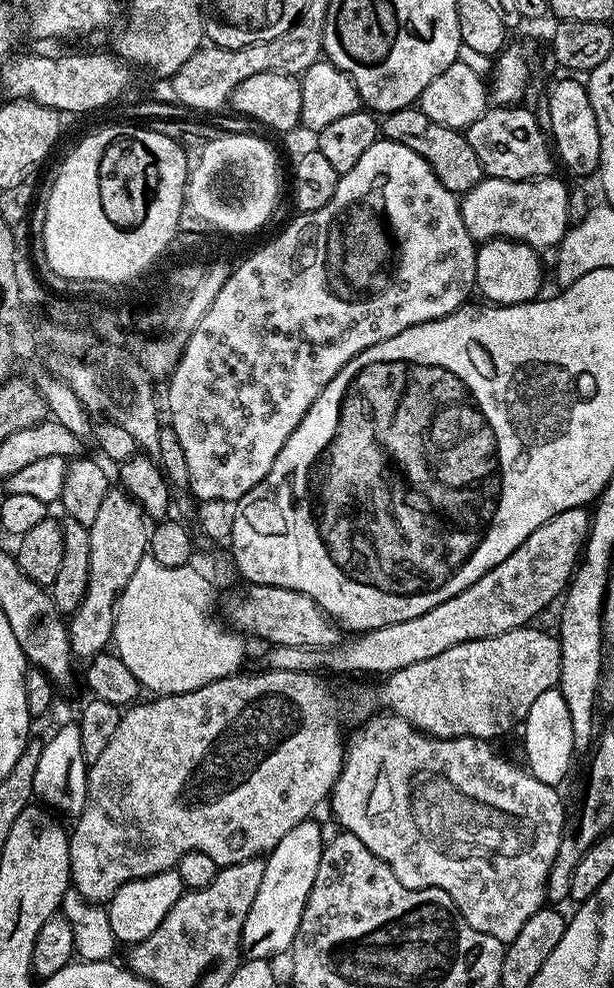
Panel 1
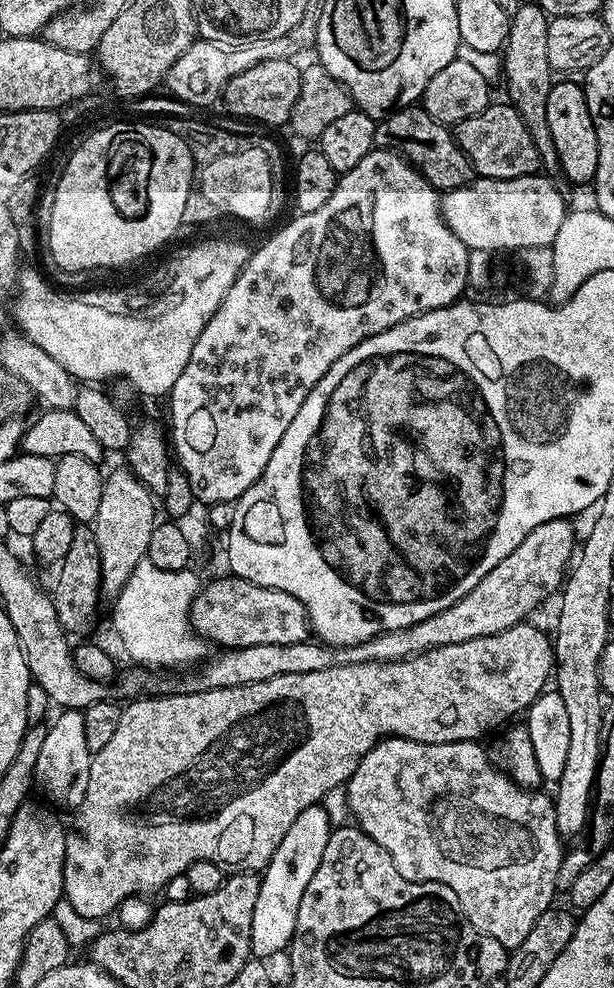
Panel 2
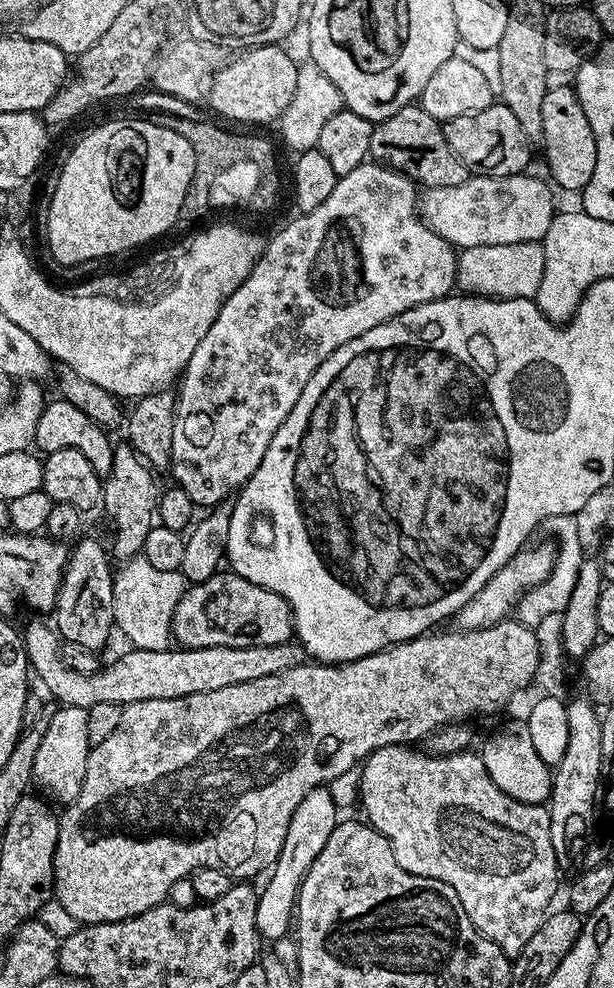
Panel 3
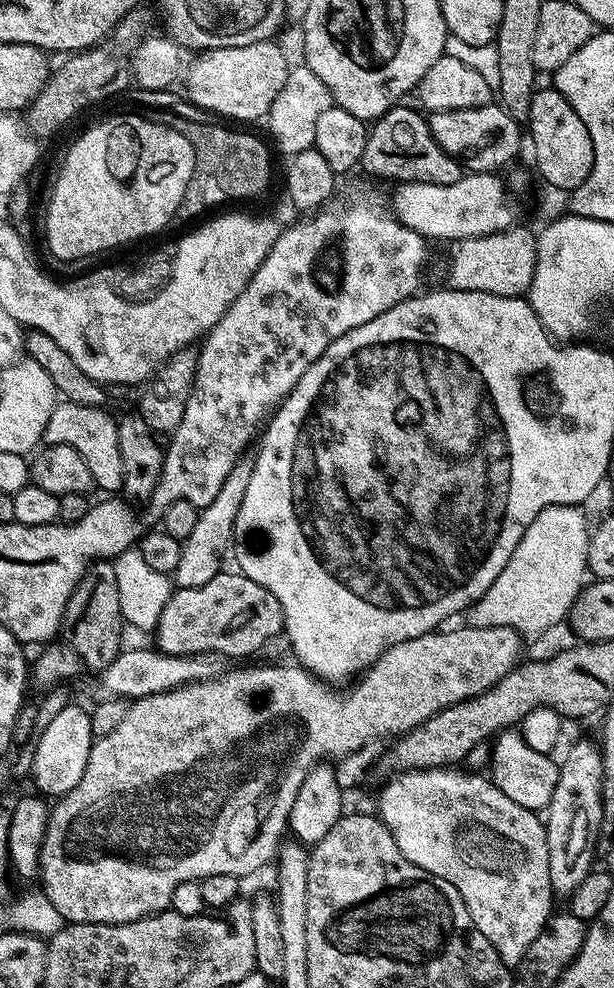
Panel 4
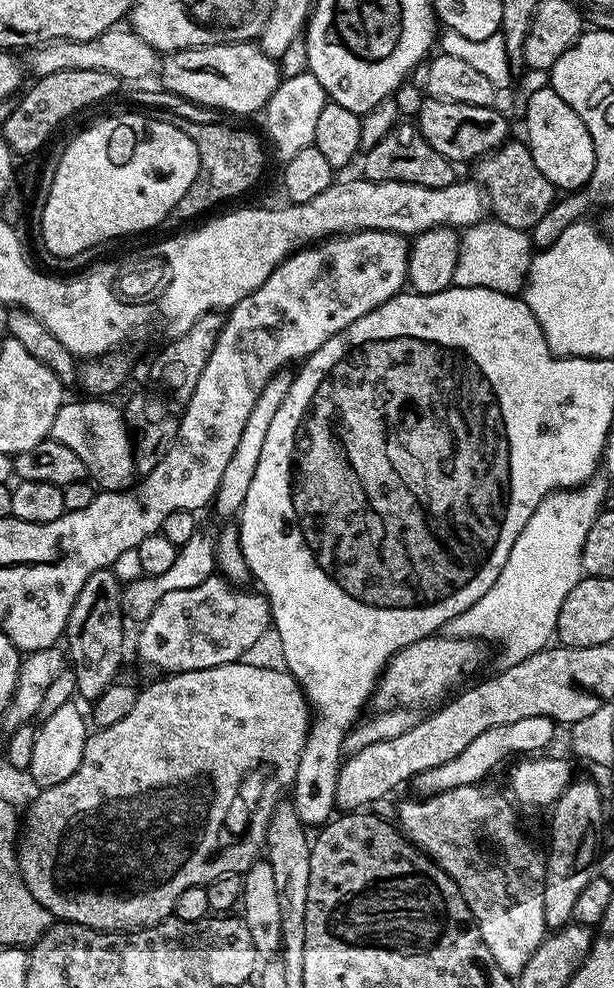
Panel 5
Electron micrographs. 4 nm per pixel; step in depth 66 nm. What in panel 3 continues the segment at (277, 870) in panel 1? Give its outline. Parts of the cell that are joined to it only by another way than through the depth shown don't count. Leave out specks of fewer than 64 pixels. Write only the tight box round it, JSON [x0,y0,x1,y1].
[256,787,338,941]

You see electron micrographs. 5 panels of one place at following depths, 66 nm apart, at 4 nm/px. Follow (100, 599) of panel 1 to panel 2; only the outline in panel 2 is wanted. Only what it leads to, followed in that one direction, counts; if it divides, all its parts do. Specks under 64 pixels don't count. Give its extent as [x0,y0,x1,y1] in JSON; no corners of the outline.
[94,466,158,601]

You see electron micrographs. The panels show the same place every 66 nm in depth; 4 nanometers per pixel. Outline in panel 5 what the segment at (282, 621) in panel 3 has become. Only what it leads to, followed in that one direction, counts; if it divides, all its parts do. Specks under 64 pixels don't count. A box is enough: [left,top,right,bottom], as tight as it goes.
[136,574,272,674]

